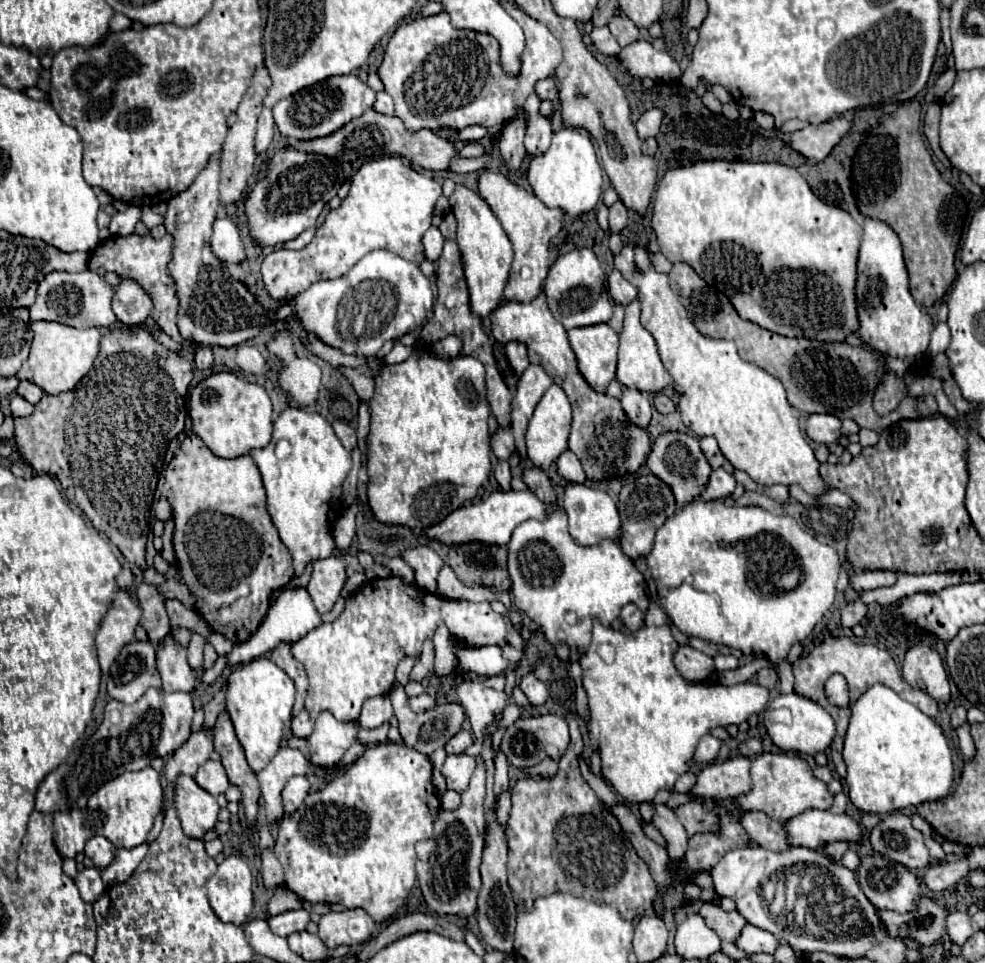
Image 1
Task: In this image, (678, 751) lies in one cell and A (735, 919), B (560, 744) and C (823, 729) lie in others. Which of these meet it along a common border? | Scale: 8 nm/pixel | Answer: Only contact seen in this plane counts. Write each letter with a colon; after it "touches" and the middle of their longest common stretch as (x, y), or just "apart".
A: apart
B: apart
C: touches (767, 703)

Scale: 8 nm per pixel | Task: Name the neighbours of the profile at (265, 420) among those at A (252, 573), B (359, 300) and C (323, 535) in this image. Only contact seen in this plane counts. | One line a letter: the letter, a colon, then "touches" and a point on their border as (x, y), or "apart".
A: touches (216, 454)
B: apart
C: touches (266, 444)

